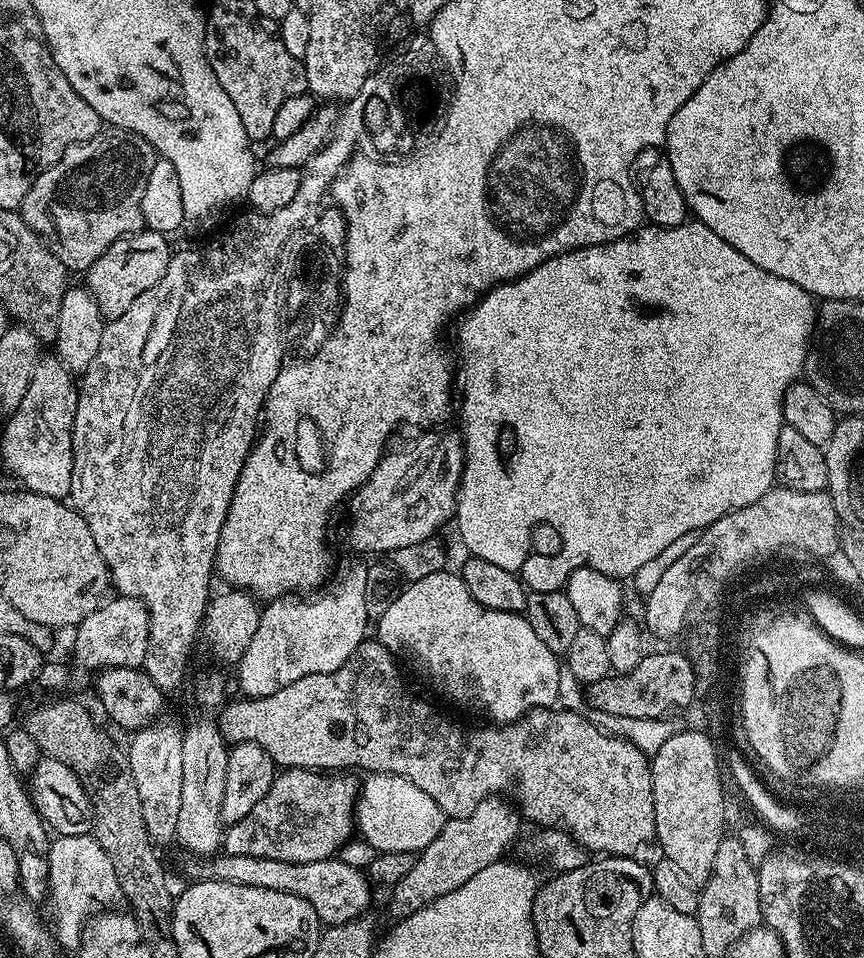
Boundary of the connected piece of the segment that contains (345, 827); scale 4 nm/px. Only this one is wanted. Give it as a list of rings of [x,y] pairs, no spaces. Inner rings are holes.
[[[289,768],[281,771],[272,781],[270,790],[236,824],[227,825],[223,833],[222,848],[230,856],[249,856],[250,858],[274,858],[278,862],[291,864],[305,864],[318,862],[337,855],[336,848],[340,848],[348,840],[348,835],[354,832],[354,813],[358,796],[358,780],[352,774],[321,774],[316,770],[306,768]]]

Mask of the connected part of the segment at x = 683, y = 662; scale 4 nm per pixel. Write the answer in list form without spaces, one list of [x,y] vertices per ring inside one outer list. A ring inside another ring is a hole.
[[[683,651],[645,653],[636,668],[628,675],[608,677],[591,684],[586,690],[589,707],[604,712],[607,717],[633,717],[635,719],[663,719],[674,708],[684,708],[695,699],[693,666]]]

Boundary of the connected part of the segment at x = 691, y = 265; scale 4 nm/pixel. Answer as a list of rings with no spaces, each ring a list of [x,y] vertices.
[[[685,222],[673,228],[644,226],[635,234],[626,235],[621,240],[611,240],[608,244],[592,244],[588,248],[573,248],[560,253],[559,256],[551,256],[549,260],[542,262],[534,270],[525,272],[516,280],[501,282],[496,287],[488,289],[474,306],[463,313],[464,321],[460,324],[460,368],[458,364],[460,425],[458,428],[464,439],[464,465],[460,476],[454,520],[455,523],[460,523],[460,536],[464,539],[465,546],[469,548],[467,551],[478,558],[486,558],[486,562],[494,562],[494,566],[502,566],[502,570],[519,573],[532,547],[533,528],[538,524],[549,524],[558,530],[558,534],[568,539],[570,550],[574,554],[584,556],[589,568],[624,582],[627,576],[628,579],[635,577],[636,572],[642,570],[642,566],[646,566],[646,562],[658,558],[658,554],[662,554],[662,550],[666,550],[670,542],[678,542],[682,534],[699,533],[728,512],[736,512],[740,508],[758,502],[758,498],[762,498],[762,494],[766,494],[776,480],[776,443],[781,428],[785,427],[784,395],[789,384],[797,383],[804,371],[804,359],[810,351],[810,337],[814,332],[818,311],[817,305],[812,303],[814,303],[812,293],[802,290],[802,286],[786,278],[778,278],[778,274],[764,272],[762,266],[754,266],[754,262],[750,262],[750,258],[741,256],[738,250],[734,250],[734,246],[730,246],[730,242],[718,238],[714,230],[699,222]]]

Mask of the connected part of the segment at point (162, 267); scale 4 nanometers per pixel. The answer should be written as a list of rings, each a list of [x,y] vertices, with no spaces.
[[[141,230],[123,236],[114,246],[110,246],[89,266],[86,273],[86,287],[98,302],[98,310],[103,314],[105,321],[116,320],[126,310],[130,310],[130,302],[138,298],[138,294],[146,294],[154,282],[166,274],[166,266],[170,266],[174,255],[174,248],[168,245],[169,237],[163,232]]]

